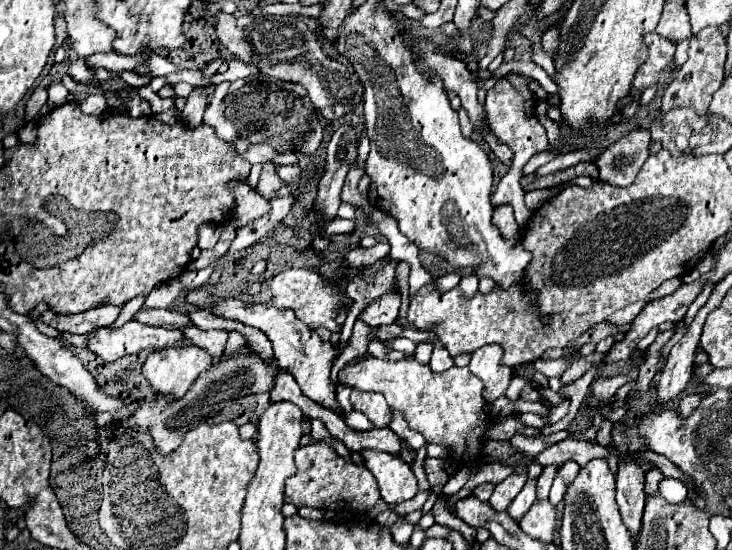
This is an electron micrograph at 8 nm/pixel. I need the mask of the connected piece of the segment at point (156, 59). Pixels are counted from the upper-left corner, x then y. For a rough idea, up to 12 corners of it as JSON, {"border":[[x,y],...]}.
{"border":[[149,56],[153,76],[167,76],[175,72],[171,64],[163,56]]}

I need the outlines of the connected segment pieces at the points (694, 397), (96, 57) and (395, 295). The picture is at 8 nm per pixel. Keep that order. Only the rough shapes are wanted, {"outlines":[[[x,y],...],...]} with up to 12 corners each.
{"outlines":[[[687,394],[679,402],[679,416],[691,416],[707,394]],[[117,52],[91,54],[85,58],[87,68],[133,70],[145,64],[143,56],[119,56]],[[399,290],[371,302],[361,314],[369,328],[393,324],[401,306]]]}

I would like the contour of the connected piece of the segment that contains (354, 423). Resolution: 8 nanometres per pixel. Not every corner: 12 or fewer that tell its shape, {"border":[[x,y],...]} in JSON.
{"border":[[359,410],[345,416],[349,428],[373,430],[375,428],[363,412]]}

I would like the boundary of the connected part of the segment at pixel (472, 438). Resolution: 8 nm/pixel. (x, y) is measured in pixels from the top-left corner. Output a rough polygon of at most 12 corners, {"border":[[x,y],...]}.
{"border":[[357,356],[339,384],[381,392],[411,430],[479,462],[491,416],[469,368]]}

